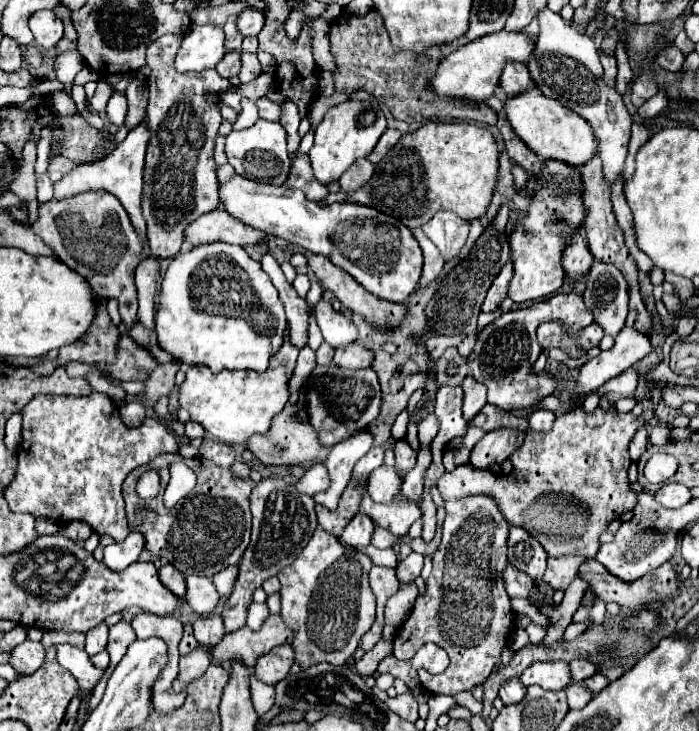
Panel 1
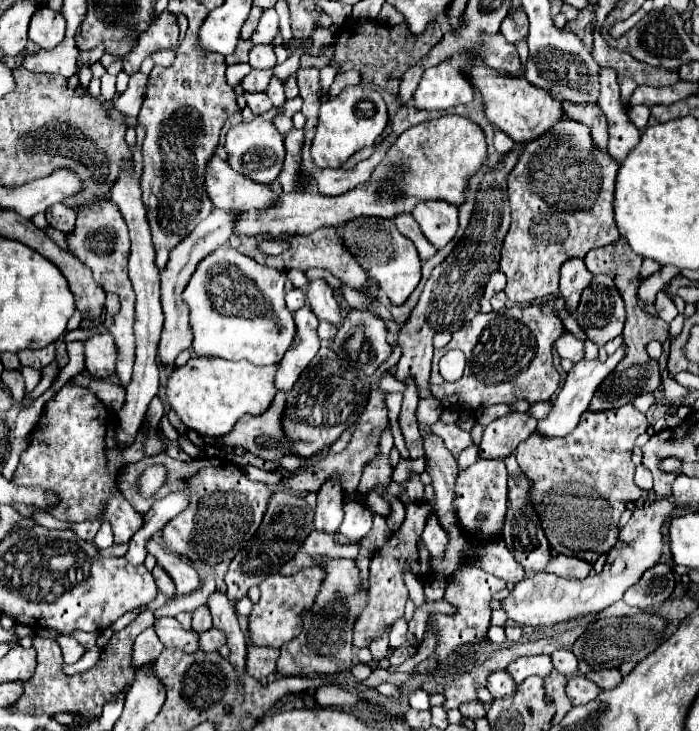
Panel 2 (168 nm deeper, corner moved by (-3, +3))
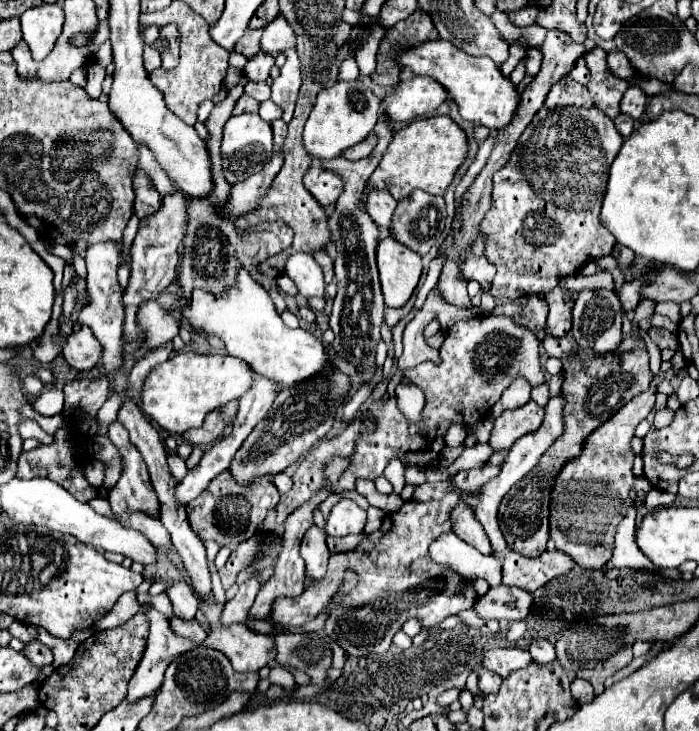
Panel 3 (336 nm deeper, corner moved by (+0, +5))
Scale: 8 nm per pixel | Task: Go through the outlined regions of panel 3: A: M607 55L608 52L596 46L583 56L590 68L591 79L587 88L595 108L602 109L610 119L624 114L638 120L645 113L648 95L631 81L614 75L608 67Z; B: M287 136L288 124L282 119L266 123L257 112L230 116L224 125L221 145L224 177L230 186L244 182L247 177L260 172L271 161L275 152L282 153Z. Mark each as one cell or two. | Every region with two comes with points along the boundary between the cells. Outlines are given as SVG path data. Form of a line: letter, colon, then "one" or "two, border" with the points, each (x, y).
A: two, border (632, 85), (621, 96), (619, 102), (621, 113)
B: two, border (271, 123), (272, 148), (275, 151)

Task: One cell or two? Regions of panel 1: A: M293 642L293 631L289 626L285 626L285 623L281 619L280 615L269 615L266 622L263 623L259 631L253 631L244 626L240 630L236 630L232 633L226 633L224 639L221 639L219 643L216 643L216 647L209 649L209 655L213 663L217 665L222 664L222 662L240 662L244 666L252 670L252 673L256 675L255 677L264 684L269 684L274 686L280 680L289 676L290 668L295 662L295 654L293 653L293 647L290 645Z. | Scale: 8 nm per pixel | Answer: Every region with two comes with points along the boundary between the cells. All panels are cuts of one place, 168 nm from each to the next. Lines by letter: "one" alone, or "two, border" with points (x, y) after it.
A: two, border (289, 644), (278, 644), (272, 647), (255, 662), (252, 669)

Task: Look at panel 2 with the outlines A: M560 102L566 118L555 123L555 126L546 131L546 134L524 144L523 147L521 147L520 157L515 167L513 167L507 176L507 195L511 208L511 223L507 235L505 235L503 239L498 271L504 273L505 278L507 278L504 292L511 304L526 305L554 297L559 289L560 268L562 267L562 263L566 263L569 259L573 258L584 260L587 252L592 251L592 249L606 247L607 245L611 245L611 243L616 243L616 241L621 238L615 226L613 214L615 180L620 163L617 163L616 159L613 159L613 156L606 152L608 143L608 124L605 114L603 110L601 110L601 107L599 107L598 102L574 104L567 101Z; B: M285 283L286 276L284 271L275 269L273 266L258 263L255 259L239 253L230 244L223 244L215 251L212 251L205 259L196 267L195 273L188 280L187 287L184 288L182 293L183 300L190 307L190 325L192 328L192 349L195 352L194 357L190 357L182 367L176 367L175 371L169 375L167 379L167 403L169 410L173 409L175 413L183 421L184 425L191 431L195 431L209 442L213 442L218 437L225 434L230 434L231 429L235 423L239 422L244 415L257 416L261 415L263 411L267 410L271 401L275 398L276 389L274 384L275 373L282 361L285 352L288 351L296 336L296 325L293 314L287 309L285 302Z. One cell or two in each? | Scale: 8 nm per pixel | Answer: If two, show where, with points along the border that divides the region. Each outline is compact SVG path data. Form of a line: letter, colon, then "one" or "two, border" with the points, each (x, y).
A: two, border (566, 118), (579, 120), (590, 131), (592, 140), (605, 150)
B: two, border (195, 356), (214, 356), (233, 360), (243, 359), (255, 365), (278, 364)

